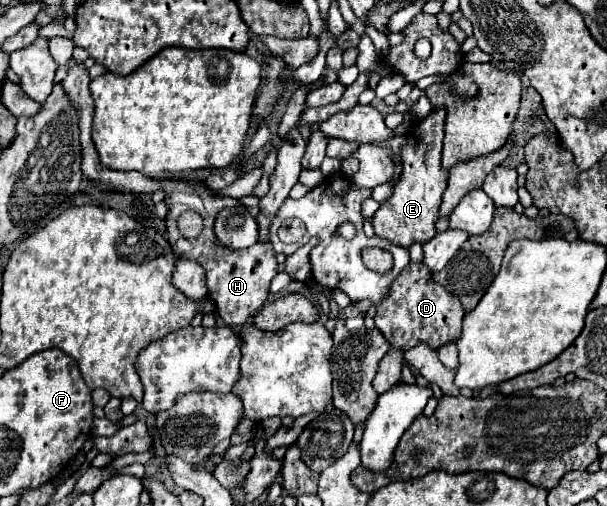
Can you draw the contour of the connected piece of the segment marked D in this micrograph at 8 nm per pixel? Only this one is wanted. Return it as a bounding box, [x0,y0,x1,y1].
[375,263,465,351]

